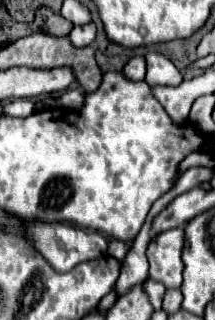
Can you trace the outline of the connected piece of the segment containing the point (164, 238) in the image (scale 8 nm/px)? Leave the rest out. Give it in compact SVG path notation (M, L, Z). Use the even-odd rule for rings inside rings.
M183 227L169 229L151 239L147 247L149 279L163 283L167 289L181 287L183 283L183 259L181 259L183 243Z

